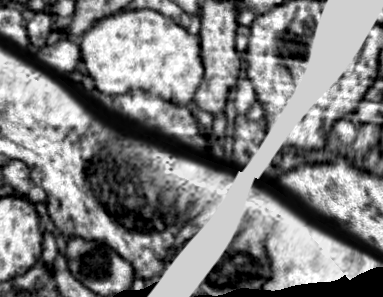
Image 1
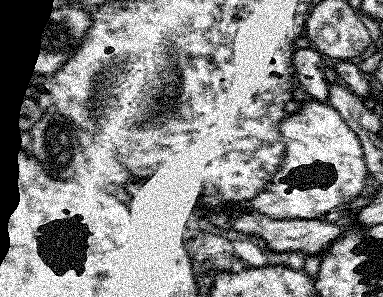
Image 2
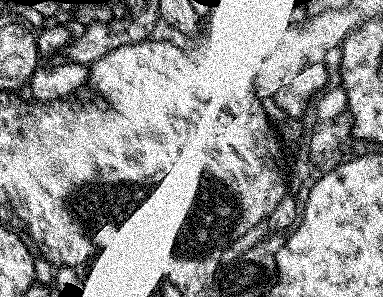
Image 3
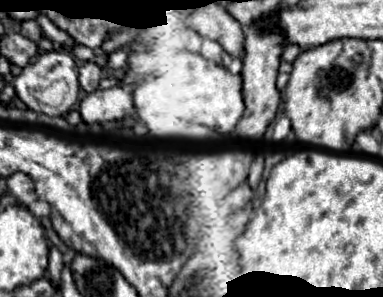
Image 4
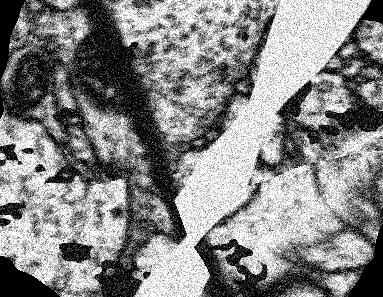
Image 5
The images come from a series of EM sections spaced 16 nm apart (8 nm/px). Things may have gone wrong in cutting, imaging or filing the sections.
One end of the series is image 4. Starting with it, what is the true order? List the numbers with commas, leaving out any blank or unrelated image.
4, 1, 5, 3, 2

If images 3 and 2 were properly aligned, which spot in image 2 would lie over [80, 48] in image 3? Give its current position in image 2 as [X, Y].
[349, 102]

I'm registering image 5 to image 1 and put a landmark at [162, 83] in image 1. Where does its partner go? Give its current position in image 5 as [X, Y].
[239, 221]

